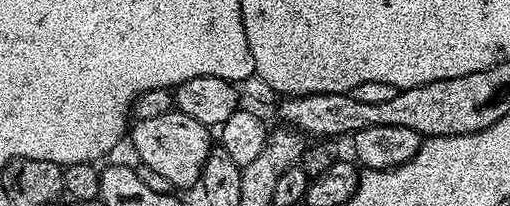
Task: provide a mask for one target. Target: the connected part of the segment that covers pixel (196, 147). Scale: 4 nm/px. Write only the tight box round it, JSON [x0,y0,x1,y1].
[129,109,213,188]

